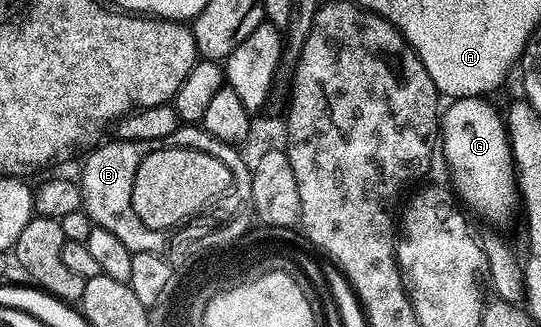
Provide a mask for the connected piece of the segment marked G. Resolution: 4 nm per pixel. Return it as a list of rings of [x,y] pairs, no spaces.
[[[484,96],[449,101],[442,110],[438,138],[442,146],[444,142],[444,162],[452,177],[450,186],[459,201],[488,222],[504,222],[518,206],[518,175],[505,119],[488,101]]]

